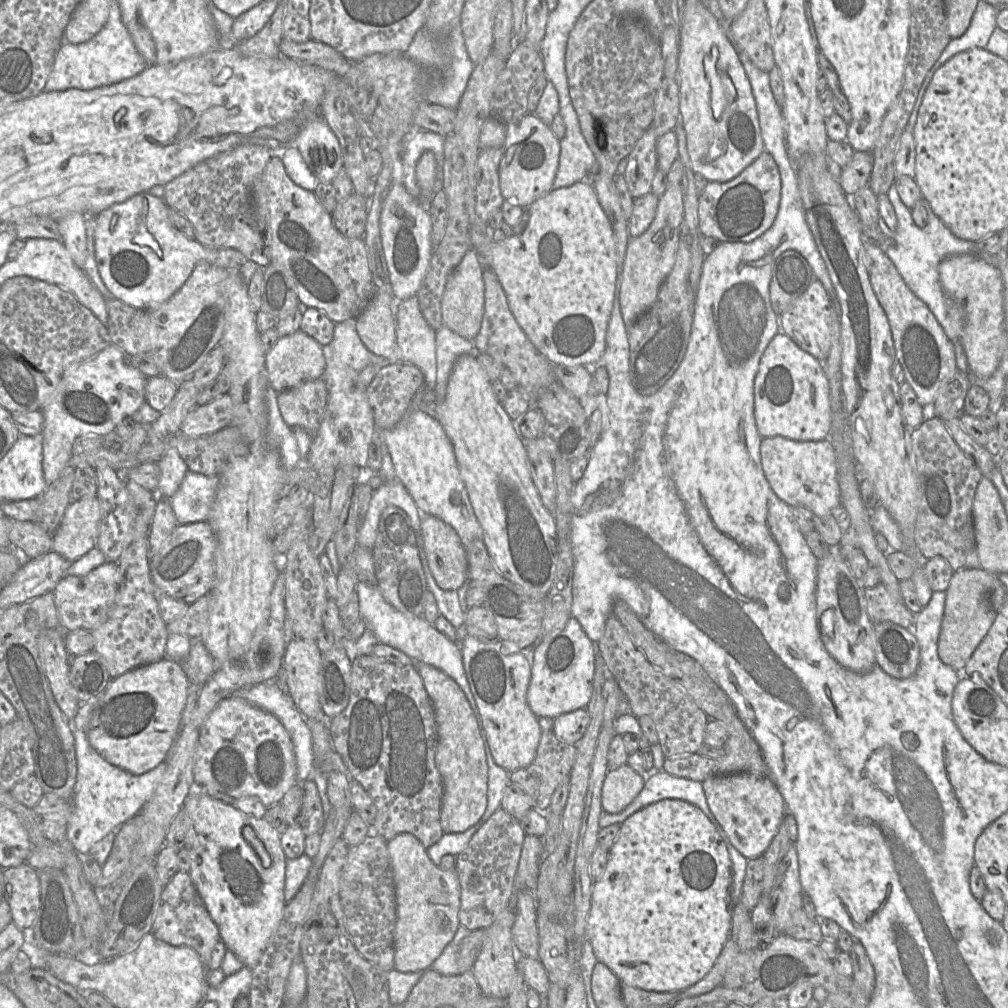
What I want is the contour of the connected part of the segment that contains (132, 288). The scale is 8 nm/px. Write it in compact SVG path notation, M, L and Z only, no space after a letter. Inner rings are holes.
M139 193L114 204L96 216L95 259L99 275L112 298L130 306L151 310L175 294L199 263L238 269L245 256L233 248L211 248L189 239L171 223L163 198Z

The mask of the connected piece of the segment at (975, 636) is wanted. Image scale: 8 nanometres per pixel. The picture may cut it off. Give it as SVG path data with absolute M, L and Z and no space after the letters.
M965 568L954 571L946 592L944 616L938 639L939 659L962 673L967 661L992 626L997 612L989 603L989 594L1000 584L997 575L982 568Z

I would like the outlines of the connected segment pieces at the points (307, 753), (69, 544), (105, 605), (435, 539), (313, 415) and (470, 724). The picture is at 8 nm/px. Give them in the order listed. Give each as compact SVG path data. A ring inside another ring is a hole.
M266 681L251 687L244 687L236 690L229 697L242 698L250 704L274 715L281 722L288 732L294 747L297 764L297 779L299 783L307 780L309 776L314 773L315 759L312 748L310 724L296 708L292 699L278 682Z
M97 496L72 500L53 534L52 550L73 562L97 546L101 507Z
M106 561L84 576L65 575L53 590L60 627L65 632L79 629L94 630L109 617L118 587L117 562Z
M432 515L422 516L421 535L437 585L446 591L457 591L469 579L467 550L459 535Z
M320 377L277 393L283 420L291 427L301 427L313 437L319 429L328 401L328 385Z
M417 663L435 712L436 765L443 779L440 821L444 833L461 833L479 822L487 807L488 764L476 716L460 686L442 670Z

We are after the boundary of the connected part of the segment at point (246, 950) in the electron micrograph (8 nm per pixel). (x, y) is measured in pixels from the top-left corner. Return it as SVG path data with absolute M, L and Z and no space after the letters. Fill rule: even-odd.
M205 794L189 795L183 806L183 809L188 818L188 832L185 848L189 852L191 858L191 867L188 872L191 880L198 894L200 895L209 915L219 929L221 941L225 944L228 950L232 951L236 955L236 957L244 964L245 967L252 969L257 965L267 944L275 934L283 917L283 912L286 906L284 888L287 858L281 845L281 834L277 832L264 818L255 818L251 815L247 815L237 808L220 800L211 798Z

